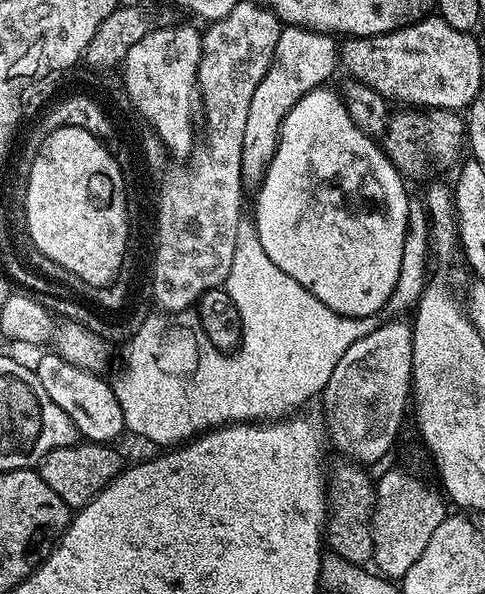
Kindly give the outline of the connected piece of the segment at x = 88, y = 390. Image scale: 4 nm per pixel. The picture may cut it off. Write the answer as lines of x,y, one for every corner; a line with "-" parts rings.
59,353
44,355
37,363
34,370
38,381
46,388
46,393
70,421
74,421
77,432
85,440
93,443
111,444
120,434
125,434
126,428
122,417
122,405
118,405
118,397
114,397
111,382
103,374
87,371
78,365
70,365

